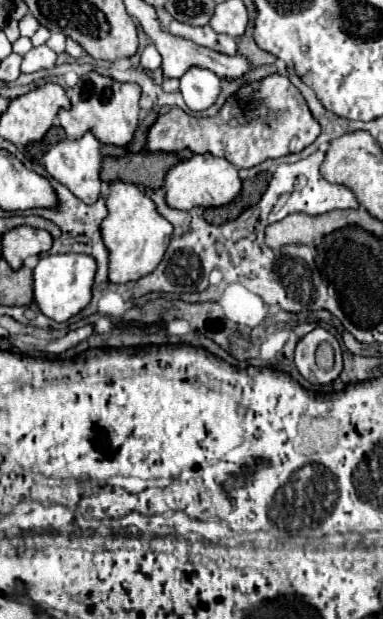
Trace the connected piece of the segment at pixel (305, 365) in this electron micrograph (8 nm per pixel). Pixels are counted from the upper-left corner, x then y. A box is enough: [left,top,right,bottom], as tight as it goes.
[295,328,343,386]

